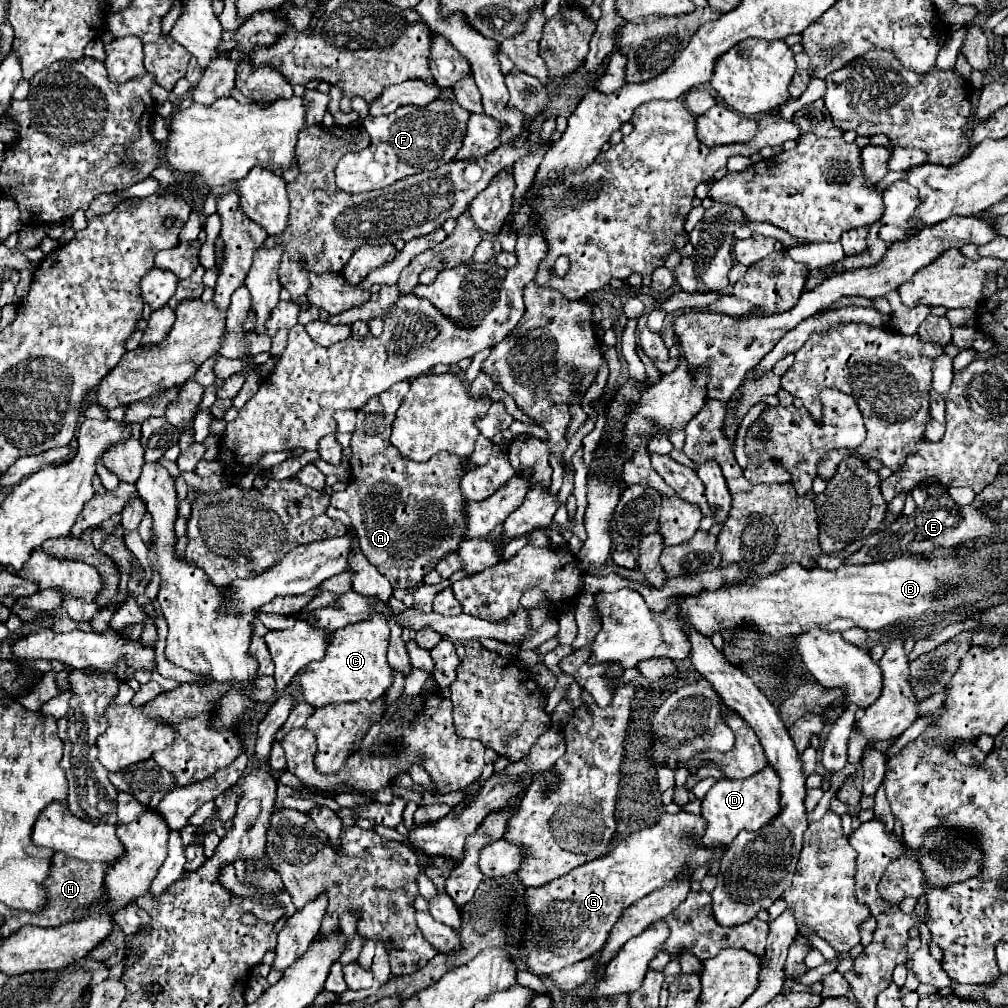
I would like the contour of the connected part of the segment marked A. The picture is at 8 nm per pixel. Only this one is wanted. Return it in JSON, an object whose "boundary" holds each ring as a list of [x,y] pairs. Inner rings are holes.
{"boundary":[[[400,382],[392,386],[392,390],[386,390],[384,394],[378,394],[376,398],[368,400],[364,408],[358,410],[358,420],[356,420],[356,430],[352,434],[352,458],[350,458],[350,470],[352,476],[348,480],[348,488],[344,492],[334,492],[330,496],[330,504],[334,508],[344,510],[352,518],[352,526],[356,530],[360,550],[388,578],[392,588],[404,588],[414,592],[416,586],[422,582],[422,578],[434,570],[438,560],[454,552],[456,546],[464,540],[460,538],[460,502],[464,502],[460,494],[460,468],[466,464],[466,458],[456,458],[452,454],[436,454],[436,458],[418,464],[418,462],[408,462],[396,454],[396,448],[388,442],[390,426],[396,418],[396,410],[408,392],[410,382]]]}

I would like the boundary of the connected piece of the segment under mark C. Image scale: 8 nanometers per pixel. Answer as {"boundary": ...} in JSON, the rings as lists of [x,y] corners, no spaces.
{"boundary":[[[376,614],[376,618],[370,618],[368,622],[350,624],[336,630],[336,638],[332,638],[332,642],[328,644],[324,660],[310,662],[300,676],[306,702],[314,708],[322,708],[336,702],[374,702],[382,698],[394,682],[392,668],[386,660],[388,642],[390,626],[386,618],[380,618],[380,614]]]}

